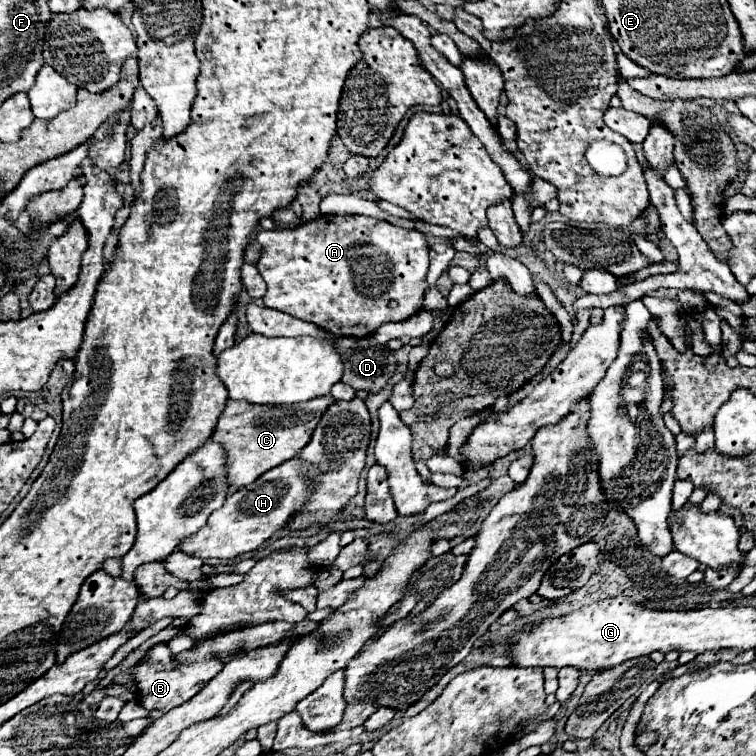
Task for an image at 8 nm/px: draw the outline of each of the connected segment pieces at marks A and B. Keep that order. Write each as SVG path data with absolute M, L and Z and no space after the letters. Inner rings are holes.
M320 215L294 229L260 229L256 231L256 239L262 245L256 267L266 281L264 305L310 321L332 335L366 337L372 335L378 325L404 321L422 307L422 295L428 287L424 277L430 261L426 235L416 229L404 229L366 215Z
M158 643L158 645L152 645L146 651L146 657L132 667L132 679L136 681L138 691L140 691L138 699L140 699L140 705L144 705L146 709L168 711L172 707L182 705L184 701L188 701L190 697L194 697L224 667L224 663L220 659L210 659L210 661L202 661L202 663L174 667L172 657L174 655L168 651L168 647L164 643ZM180 671L184 671L184 677L180 677Z

